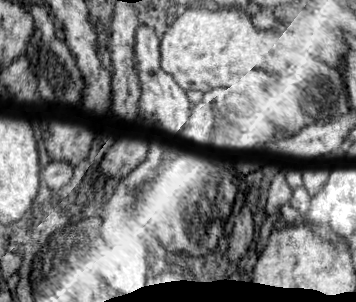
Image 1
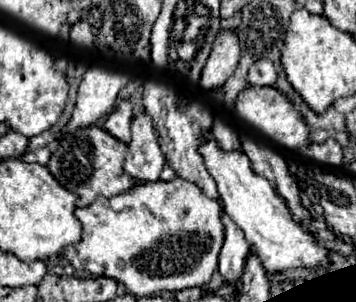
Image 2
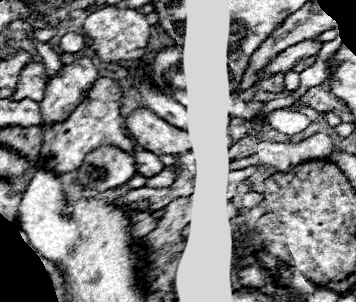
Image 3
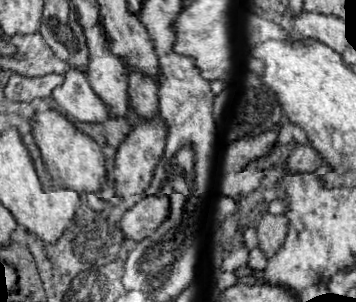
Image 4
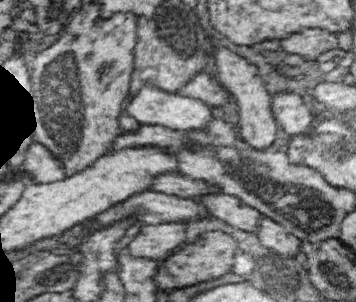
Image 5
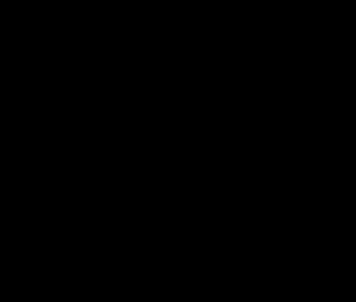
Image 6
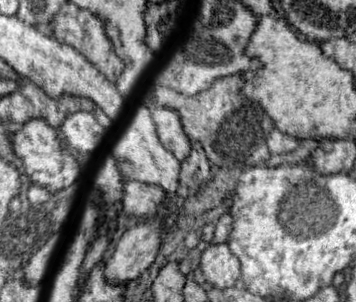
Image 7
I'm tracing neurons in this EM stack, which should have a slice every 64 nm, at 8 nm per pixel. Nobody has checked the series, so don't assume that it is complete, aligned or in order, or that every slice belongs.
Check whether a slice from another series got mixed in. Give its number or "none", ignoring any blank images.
3

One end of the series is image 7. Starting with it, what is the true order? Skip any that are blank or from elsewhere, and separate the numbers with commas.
7, 5, 2, 4, 1

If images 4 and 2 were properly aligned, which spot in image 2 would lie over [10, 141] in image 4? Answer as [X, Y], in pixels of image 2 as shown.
[314, 106]

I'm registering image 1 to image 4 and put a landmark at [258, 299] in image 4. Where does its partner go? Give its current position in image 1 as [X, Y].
[299, 251]

